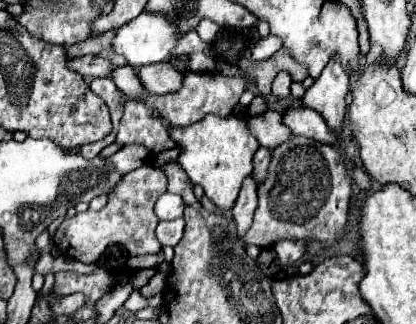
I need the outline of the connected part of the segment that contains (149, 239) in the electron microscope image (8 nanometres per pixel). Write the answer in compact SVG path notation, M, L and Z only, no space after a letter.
M142 165L132 173L126 173L124 179L114 187L108 197L108 203L102 211L84 211L74 217L66 217L58 227L58 247L66 257L72 257L82 263L96 263L109 245L122 243L130 255L158 253L162 247L156 239L158 217L154 215L156 199L166 191L166 175L152 167Z

